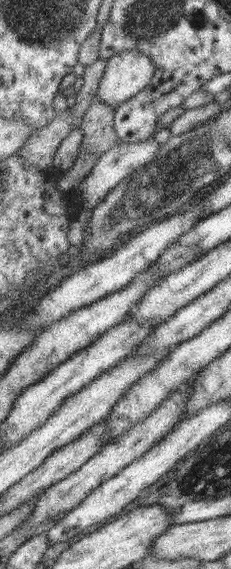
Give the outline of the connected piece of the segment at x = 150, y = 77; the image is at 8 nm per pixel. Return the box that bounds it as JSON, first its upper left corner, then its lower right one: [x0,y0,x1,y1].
[97,50,158,107]

